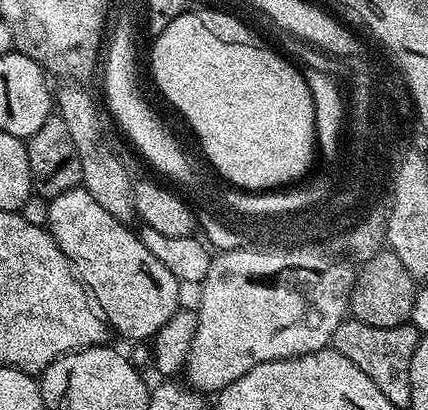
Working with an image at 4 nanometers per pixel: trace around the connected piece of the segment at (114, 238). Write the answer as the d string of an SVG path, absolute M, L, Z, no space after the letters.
M82 186L49 200L49 232L73 264L77 279L89 290L106 325L125 340L152 341L179 310L181 281L143 246L130 225L103 210Z

